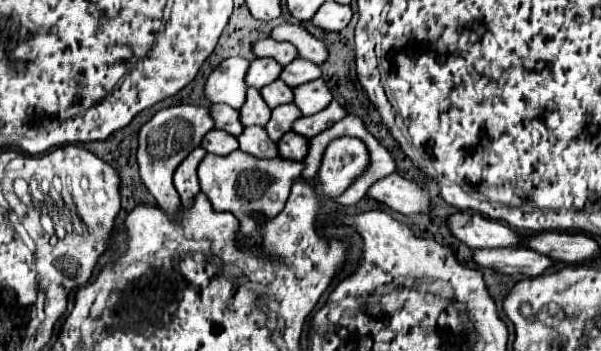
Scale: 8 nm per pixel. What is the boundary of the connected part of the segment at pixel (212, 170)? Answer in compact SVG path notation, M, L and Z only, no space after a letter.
M234 151L226 157L218 155L206 155L198 165L198 179L200 187L210 199L214 209L220 211L232 211L242 225L242 233L250 235L256 229L256 223L248 217L250 211L262 211L268 217L274 217L280 213L280 203L284 203L290 195L292 181L302 173L302 163L292 159L258 159L242 151Z

